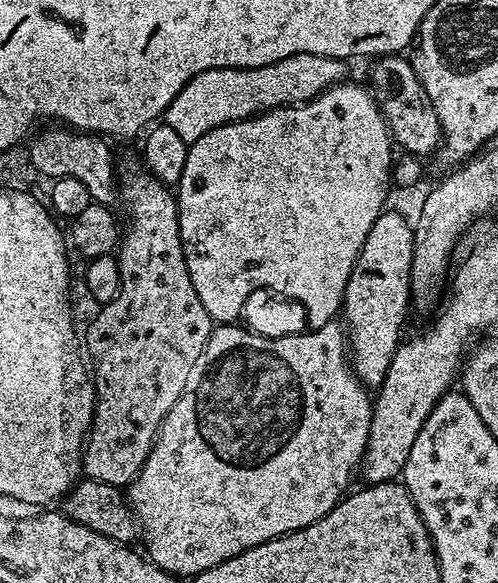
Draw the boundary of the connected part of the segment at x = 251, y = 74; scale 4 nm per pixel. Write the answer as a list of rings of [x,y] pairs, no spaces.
[[[296,54],[275,64],[263,64],[263,68],[215,68],[199,72],[199,76],[192,78],[183,92],[171,100],[164,112],[163,122],[185,142],[194,142],[199,140],[199,136],[207,136],[207,132],[228,122],[241,122],[281,106],[310,102],[316,94],[338,85],[346,77],[345,66],[346,63],[340,58]]]

